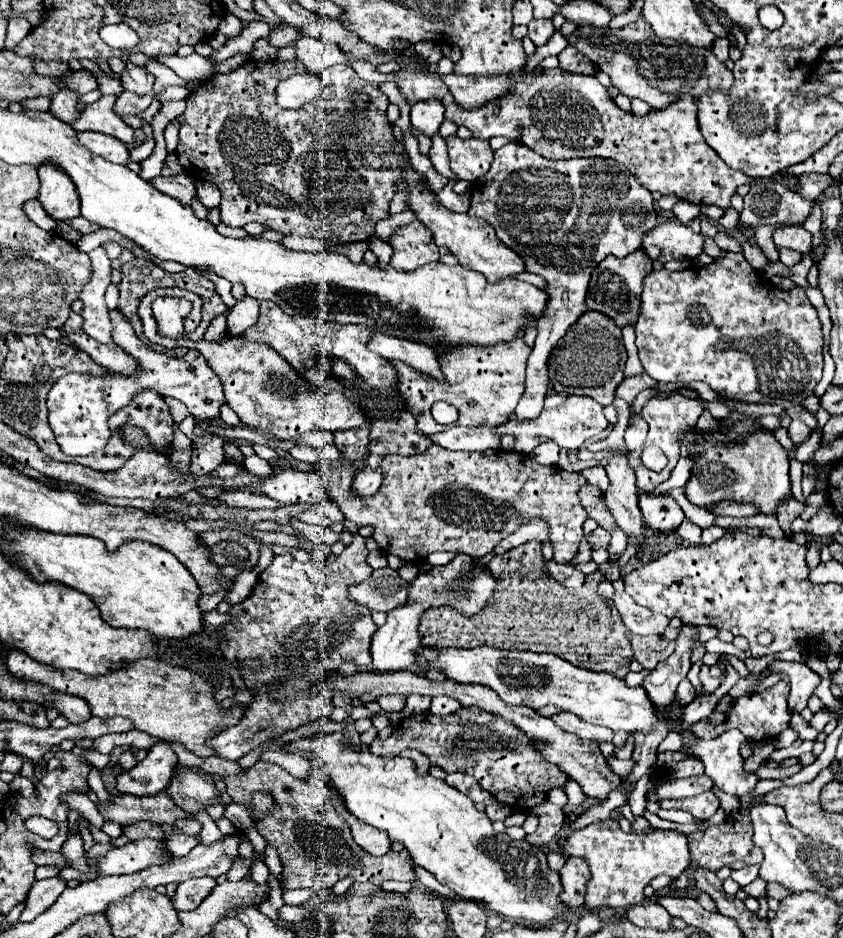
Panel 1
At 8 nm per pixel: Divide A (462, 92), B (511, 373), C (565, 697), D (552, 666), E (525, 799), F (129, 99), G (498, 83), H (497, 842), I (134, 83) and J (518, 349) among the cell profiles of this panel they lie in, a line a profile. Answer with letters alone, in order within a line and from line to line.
A G
B J
C D
E
F
H
I

